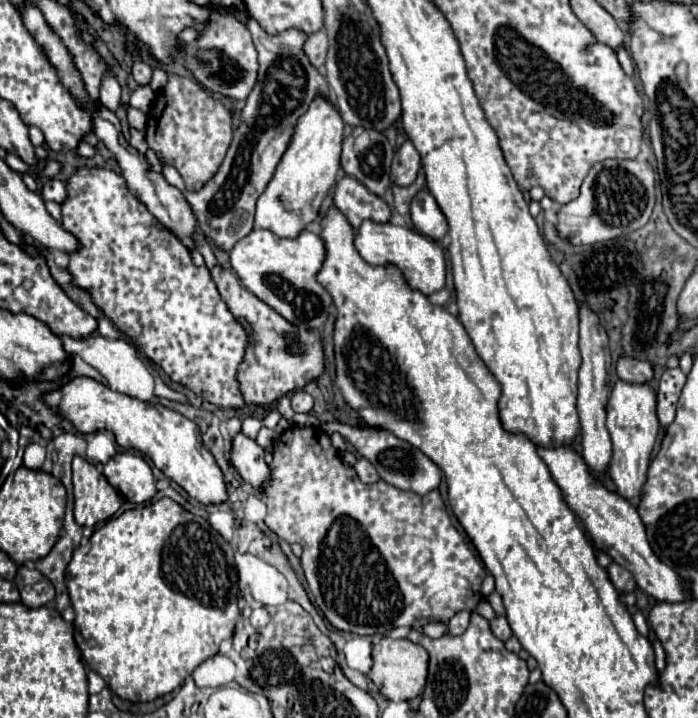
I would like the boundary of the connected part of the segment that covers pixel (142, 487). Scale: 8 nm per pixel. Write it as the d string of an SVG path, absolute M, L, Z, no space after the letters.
M119 452L103 466L103 474L109 484L133 504L149 502L157 494L151 466L143 460L143 456Z

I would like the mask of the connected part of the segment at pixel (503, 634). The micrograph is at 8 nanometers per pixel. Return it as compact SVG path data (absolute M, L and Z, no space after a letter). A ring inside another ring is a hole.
M497 616L495 620L491 620L491 630L503 642L507 642L513 636L513 632L511 632L511 628L507 624L507 618L503 618L503 616Z

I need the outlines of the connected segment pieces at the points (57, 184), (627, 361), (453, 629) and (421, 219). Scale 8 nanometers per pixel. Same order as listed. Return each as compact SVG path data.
M51 178L49 182L43 184L41 188L41 198L47 200L55 200L55 202L63 202L67 198L67 190L65 190L65 182L61 182L59 178Z
M621 358L617 364L617 376L629 384L651 384L653 368L649 362L641 362L641 360L633 360L633 358Z
M461 610L461 612L457 612L451 620L449 620L449 634L463 634L465 630L467 630L467 626L469 626L469 616L471 616L471 612L467 612L467 610Z
M421 190L413 198L411 218L413 218L415 228L433 240L441 240L443 234L447 232L447 220L443 216L443 212L439 210L435 198L427 190Z

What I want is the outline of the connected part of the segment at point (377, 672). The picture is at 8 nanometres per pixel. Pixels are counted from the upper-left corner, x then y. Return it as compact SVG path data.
M384 636L373 644L373 666L367 676L377 684L379 692L387 700L409 700L419 696L425 686L427 662L429 662L429 654L423 646L413 644L407 638L394 639Z

